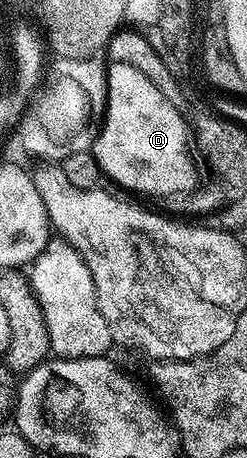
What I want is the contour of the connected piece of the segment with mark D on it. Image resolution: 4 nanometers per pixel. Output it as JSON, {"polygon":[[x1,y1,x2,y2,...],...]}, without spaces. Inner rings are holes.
{"polygon":[[115,62,108,67,103,121,101,135,96,135,91,147,102,175,133,194,191,194,198,189,197,166,189,155,191,130,186,115,179,113,171,100,131,64]]}

